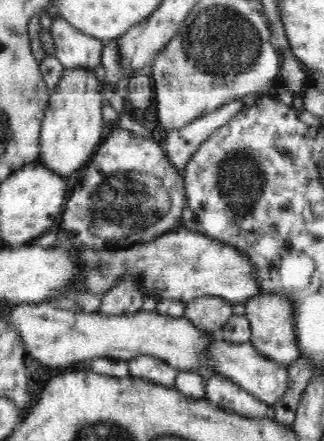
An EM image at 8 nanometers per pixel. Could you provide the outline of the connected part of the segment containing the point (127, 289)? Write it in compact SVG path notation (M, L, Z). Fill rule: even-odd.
M123 278L115 288L106 294L106 297L102 298L99 312L106 316L135 314L142 310L143 298L143 293L136 288L136 284Z

